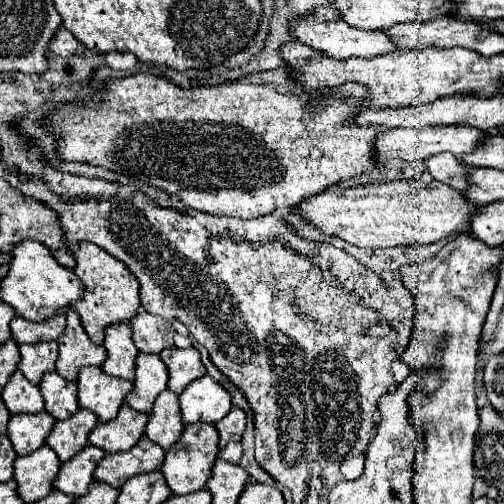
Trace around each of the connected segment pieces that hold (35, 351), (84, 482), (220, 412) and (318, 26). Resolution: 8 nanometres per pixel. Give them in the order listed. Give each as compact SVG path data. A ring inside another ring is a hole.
M44 341L34 345L20 345L20 363L18 369L30 379L34 385L38 385L46 371L54 369L56 357L58 357L58 343L56 341Z
M86 445L78 455L62 463L62 469L58 473L58 479L54 481L54 487L72 497L86 495L90 483L94 481L94 469L102 461L102 457L104 457L102 449L94 445Z
M210 375L192 381L180 395L180 411L184 423L218 423L232 409L230 393Z
M318 7L314 9L312 17L306 19L294 19L292 21L292 33L304 43L310 45L334 59L350 59L350 57L376 57L384 53L394 53L402 51L402 47L382 31L366 31L366 29L356 29L348 25L342 15L334 7Z

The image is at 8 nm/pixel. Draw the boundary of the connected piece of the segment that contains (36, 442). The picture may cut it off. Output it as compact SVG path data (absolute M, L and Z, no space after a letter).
M40 411L34 415L12 415L8 423L8 437L18 455L30 455L42 445L46 445L48 435L52 433L56 419L50 413Z

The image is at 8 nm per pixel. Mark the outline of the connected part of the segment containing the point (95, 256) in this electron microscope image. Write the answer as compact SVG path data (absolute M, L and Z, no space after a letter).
M82 243L78 247L78 251L74 251L74 257L78 263L74 273L80 277L86 291L84 291L84 297L80 301L76 301L72 309L78 311L88 337L94 343L102 345L104 343L104 331L108 325L130 321L138 313L140 283L122 261L118 261L116 257L112 257L104 249L98 249L94 243Z

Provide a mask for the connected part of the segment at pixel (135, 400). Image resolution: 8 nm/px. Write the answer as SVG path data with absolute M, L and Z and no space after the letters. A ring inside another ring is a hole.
M140 353L136 359L134 391L126 397L126 403L142 413L152 413L156 397L168 389L168 369L158 355Z

